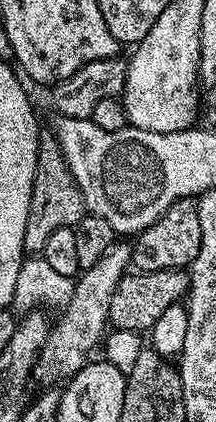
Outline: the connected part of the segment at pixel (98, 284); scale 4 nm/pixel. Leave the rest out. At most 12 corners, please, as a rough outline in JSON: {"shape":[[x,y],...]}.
{"shape":[[116,242],[75,280],[35,359],[34,379],[76,376],[109,328],[109,302],[132,264]]}

